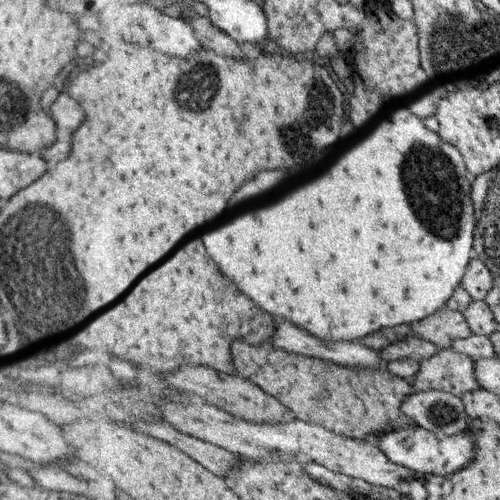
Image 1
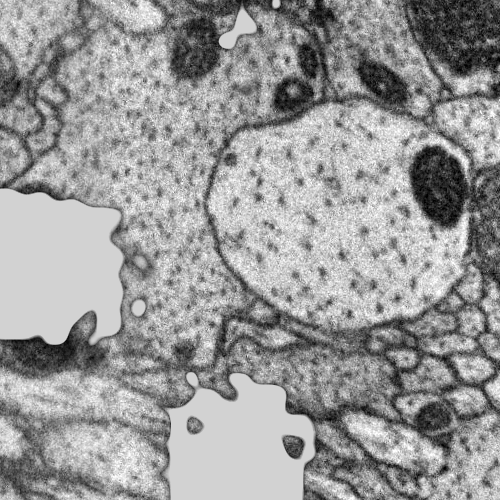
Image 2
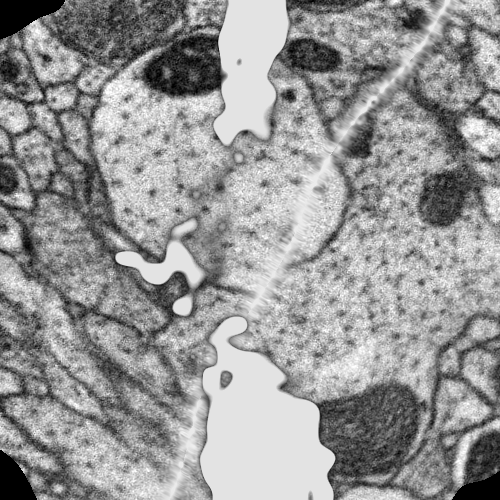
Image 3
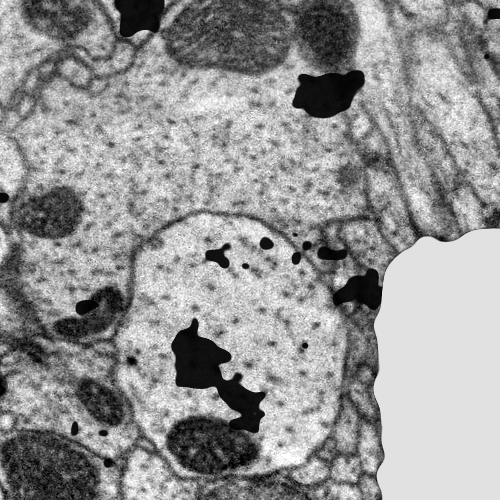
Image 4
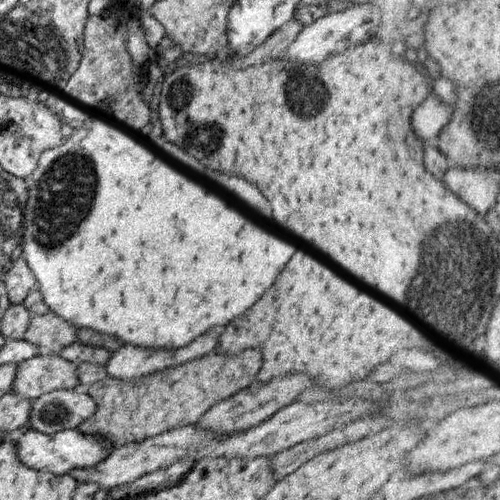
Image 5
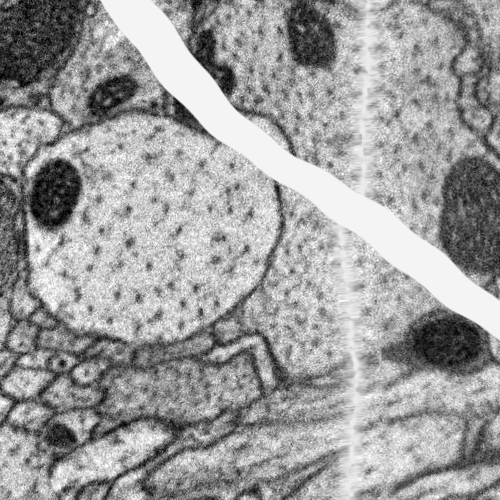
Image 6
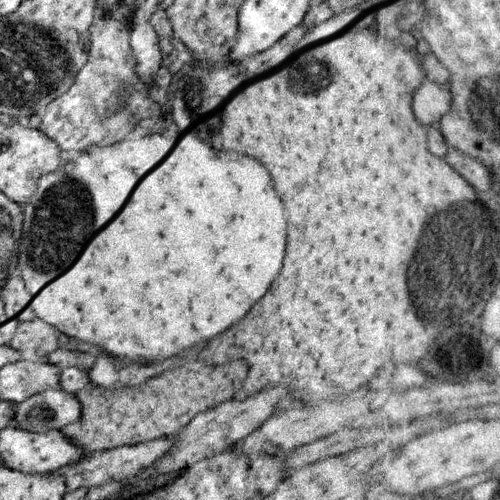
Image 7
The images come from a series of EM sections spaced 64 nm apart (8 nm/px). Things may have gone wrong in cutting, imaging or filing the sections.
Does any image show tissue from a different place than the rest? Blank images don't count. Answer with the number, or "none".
none

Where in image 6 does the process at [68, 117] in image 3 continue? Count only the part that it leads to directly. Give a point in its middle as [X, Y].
[58, 339]

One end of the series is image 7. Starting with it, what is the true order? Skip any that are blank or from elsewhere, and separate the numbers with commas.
7, 5, 1, 3, 4, 2, 6

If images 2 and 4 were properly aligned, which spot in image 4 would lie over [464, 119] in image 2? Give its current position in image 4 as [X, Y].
[141, 477]

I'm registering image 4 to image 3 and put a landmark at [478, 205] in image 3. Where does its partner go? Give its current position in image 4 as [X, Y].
[31, 188]

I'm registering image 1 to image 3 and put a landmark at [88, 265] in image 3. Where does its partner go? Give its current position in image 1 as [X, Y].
[318, 381]

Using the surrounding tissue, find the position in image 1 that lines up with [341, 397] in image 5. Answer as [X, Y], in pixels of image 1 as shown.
[157, 393]

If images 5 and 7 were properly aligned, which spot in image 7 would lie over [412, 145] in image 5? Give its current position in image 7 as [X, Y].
[417, 124]

